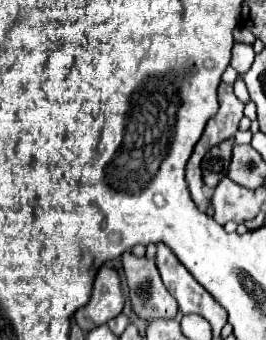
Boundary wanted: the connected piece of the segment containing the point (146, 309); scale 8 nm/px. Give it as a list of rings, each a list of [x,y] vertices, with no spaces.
[[[127,251],[121,255],[121,265],[129,287],[131,307],[139,319],[173,319],[177,315],[177,303],[165,289],[153,259],[139,259]]]

